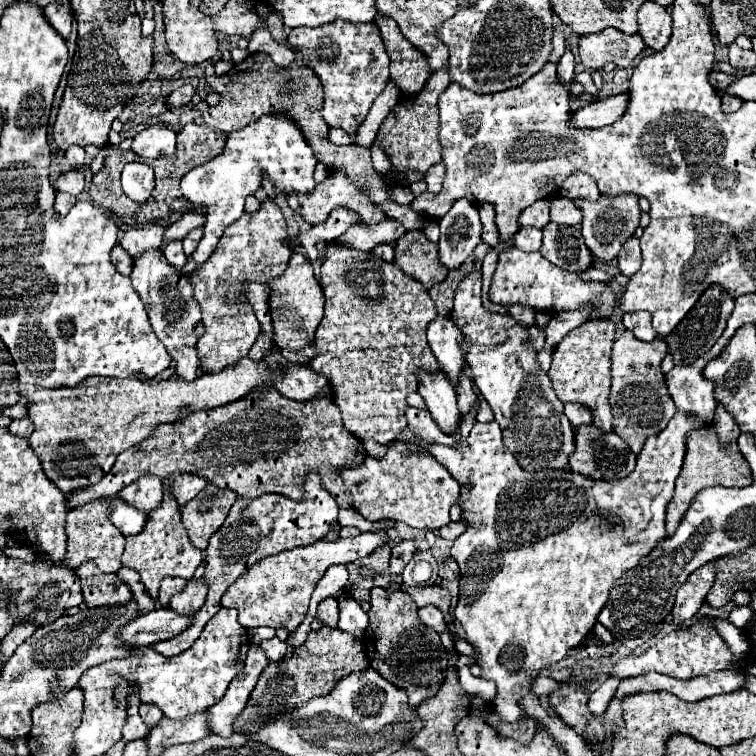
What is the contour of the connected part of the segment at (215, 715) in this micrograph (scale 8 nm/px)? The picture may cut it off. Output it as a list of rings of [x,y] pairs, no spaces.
[[[252,644],[250,650],[248,650],[244,670],[230,682],[224,698],[218,704],[214,704],[212,708],[208,708],[210,726],[216,734],[230,736],[234,732],[232,722],[240,714],[240,710],[244,710],[244,706],[248,702],[248,696],[254,690],[254,686],[258,682],[258,676],[264,670],[266,664],[268,664],[268,658],[264,658],[264,652],[260,650],[260,646]]]

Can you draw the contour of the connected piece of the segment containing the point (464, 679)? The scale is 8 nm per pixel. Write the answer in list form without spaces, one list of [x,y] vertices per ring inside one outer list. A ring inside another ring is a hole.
[[[466,656],[458,658],[458,672],[460,672],[460,686],[470,694],[470,696],[478,696],[486,702],[494,700],[498,690],[496,690],[496,682],[492,680],[484,680],[478,676],[470,674],[470,660]]]

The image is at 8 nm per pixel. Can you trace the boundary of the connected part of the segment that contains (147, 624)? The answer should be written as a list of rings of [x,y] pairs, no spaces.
[[[160,608],[152,610],[148,614],[142,614],[140,618],[128,622],[124,630],[120,630],[120,638],[130,642],[134,648],[152,646],[162,640],[170,640],[184,632],[192,624],[192,614],[178,614],[172,608]]]

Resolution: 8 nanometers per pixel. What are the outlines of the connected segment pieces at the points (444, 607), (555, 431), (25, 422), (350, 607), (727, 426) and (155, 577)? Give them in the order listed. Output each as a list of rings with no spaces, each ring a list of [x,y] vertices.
[[[400,586],[400,590],[404,590],[406,594],[410,594],[416,604],[420,606],[420,602],[426,602],[426,604],[434,604],[436,608],[440,608],[444,612],[444,620],[448,622],[448,628],[452,630],[452,634],[456,636],[456,628],[454,628],[454,620],[450,616],[450,592],[446,588],[440,588],[440,586],[424,586],[424,588],[410,588],[410,586]]]
[[[476,270],[458,284],[450,318],[462,330],[468,368],[502,428],[504,446],[528,472],[542,468],[566,468],[568,456],[574,450],[574,428],[564,414],[564,404],[552,390],[548,372],[544,372],[536,360],[536,350],[528,346],[530,330],[528,326],[518,324],[508,312],[488,312],[482,304],[480,292],[482,272]]]
[[[26,416],[26,418],[20,418],[20,420],[12,420],[10,426],[8,426],[8,430],[10,430],[12,434],[16,434],[16,436],[30,438],[30,434],[32,434],[32,430],[34,430],[34,424],[32,424],[32,420]]]
[[[340,596],[338,606],[340,606],[338,628],[344,630],[344,632],[350,632],[350,634],[364,634],[364,630],[368,626],[368,616],[360,608],[360,604],[352,602],[352,598]]]
[[[718,404],[718,408],[716,408],[714,426],[716,426],[716,432],[718,432],[722,444],[728,444],[740,436],[740,426],[736,424],[732,414],[722,404]]]
[[[164,490],[162,506],[156,508],[148,516],[144,530],[136,536],[126,538],[126,550],[122,556],[124,566],[132,566],[134,570],[140,572],[142,582],[154,600],[156,600],[158,586],[164,576],[178,576],[178,578],[190,580],[194,576],[196,568],[202,564],[202,560],[204,560],[204,554],[196,546],[192,546],[192,542],[188,540],[182,520],[180,520],[180,508],[168,490]]]

